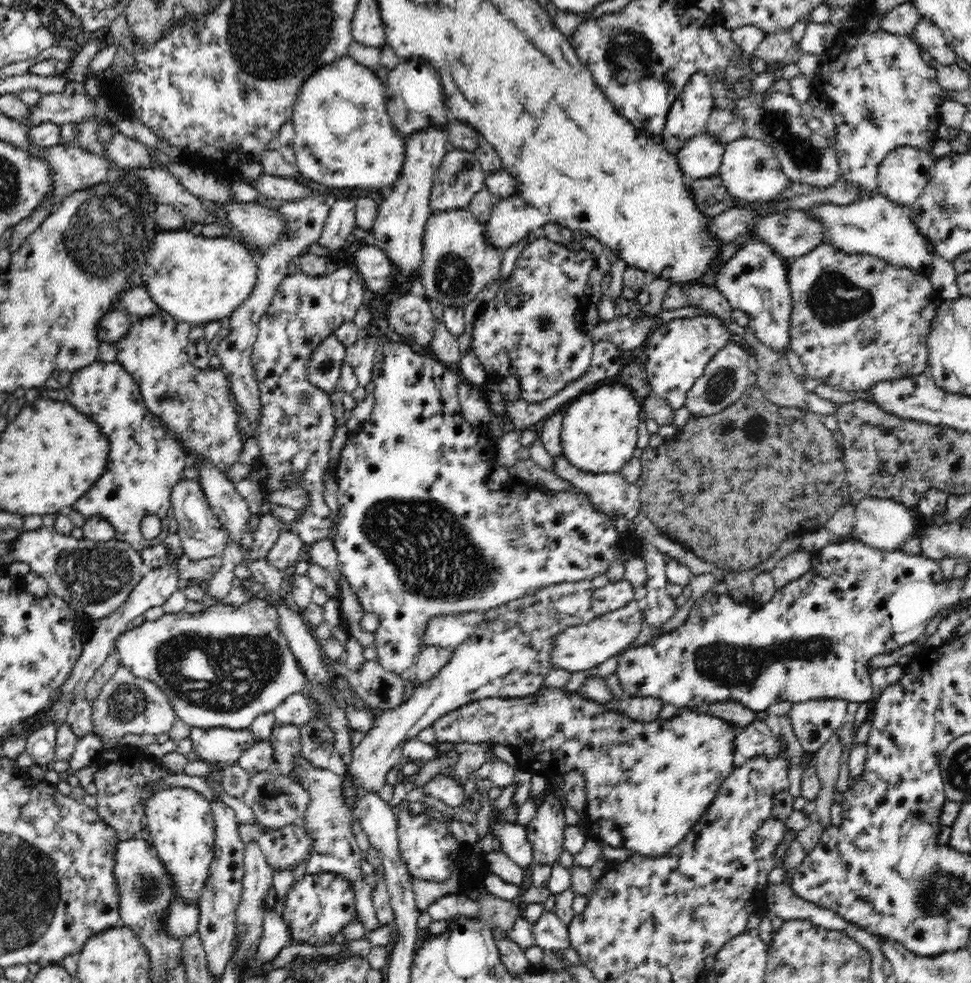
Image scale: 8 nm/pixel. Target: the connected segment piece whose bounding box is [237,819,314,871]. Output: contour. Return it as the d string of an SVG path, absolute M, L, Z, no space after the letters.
M303 819L277 829L264 829L260 823L243 825L238 822L238 834L246 843L255 840L266 856L268 867L274 870L290 869L307 863L311 858L312 837L304 829Z

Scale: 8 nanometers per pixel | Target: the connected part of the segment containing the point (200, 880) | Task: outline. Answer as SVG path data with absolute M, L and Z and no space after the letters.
M183 786L162 787L154 792L144 808L144 827L149 830L149 838L157 850L157 855L168 871L175 894L175 900L186 904L197 904L201 890L204 888L206 878L214 856L215 822L211 801L208 801L201 793Z

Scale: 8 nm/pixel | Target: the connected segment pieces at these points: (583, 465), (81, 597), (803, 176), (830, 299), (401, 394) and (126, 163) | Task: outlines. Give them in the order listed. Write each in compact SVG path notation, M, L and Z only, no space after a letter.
M620 381L599 384L574 399L563 415L560 433L563 456L584 472L618 472L639 452L637 438L643 419L641 401L628 386Z
M40 527L39 529L24 531L11 541L12 551L9 553L1 552L5 558L5 563L26 562L30 568L43 576L48 582L49 592L62 598L71 608L74 608L82 618L89 621L100 620L110 616L112 612L118 611L122 604L126 603L129 595L134 590L136 584L141 582L146 573L143 560L139 552L127 542L116 538L98 542L86 538L74 539L71 536L63 535L54 527Z
M745 53L723 73L723 82L728 90L727 96L731 99L734 108L732 114L744 121L743 132L745 137L760 140L773 149L780 162L782 171L792 182L801 182L816 188L830 188L842 180L838 175L836 151L832 147L832 140L823 132L814 133L806 124L806 117L802 117L801 105L792 95L771 95L762 98L761 94L751 92L749 74L753 73L750 57Z
M823 243L805 256L800 256L789 262L786 277L788 277L788 288L792 295L789 345L799 356L801 363L806 369L807 376L814 382L830 385L834 389L844 392L856 392L859 390L866 391L883 381L901 380L927 372L927 356L929 353L927 340L937 306L942 298L939 292L934 290L934 286L932 286L926 274L918 274L915 270L910 270L909 268L892 266L886 261L880 260L877 256L845 252L840 248L835 248L832 244Z
M390 339L377 346L372 382L374 383L375 404L370 418L360 430L351 433L335 468L338 483L337 502L339 504L338 524L334 531L334 547L338 551L338 570L345 576L350 589L356 593L358 603L364 613L378 616L380 626L374 632L374 647L378 652L378 663L386 670L399 675L415 664L419 652L424 648L424 636L431 619L441 615L458 615L466 612L486 612L506 603L534 595L536 592L554 584L575 581L592 581L598 574L608 572L614 560L625 563L631 558L628 548L620 548L620 532L612 519L597 511L591 502L576 491L541 491L530 489L522 492L492 492L486 486L487 476L495 465L494 456L482 454L478 446L487 436L484 429L475 428L464 417L458 399L459 371L438 361L431 353L419 351L413 345L398 339Z
M118 134L105 148L105 157L122 169L154 168L151 150L142 142Z

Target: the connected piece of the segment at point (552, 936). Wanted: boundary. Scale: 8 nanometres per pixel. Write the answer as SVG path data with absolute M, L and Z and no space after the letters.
M543 911L540 918L531 924L531 932L535 945L545 951L571 948L569 925L552 912Z

